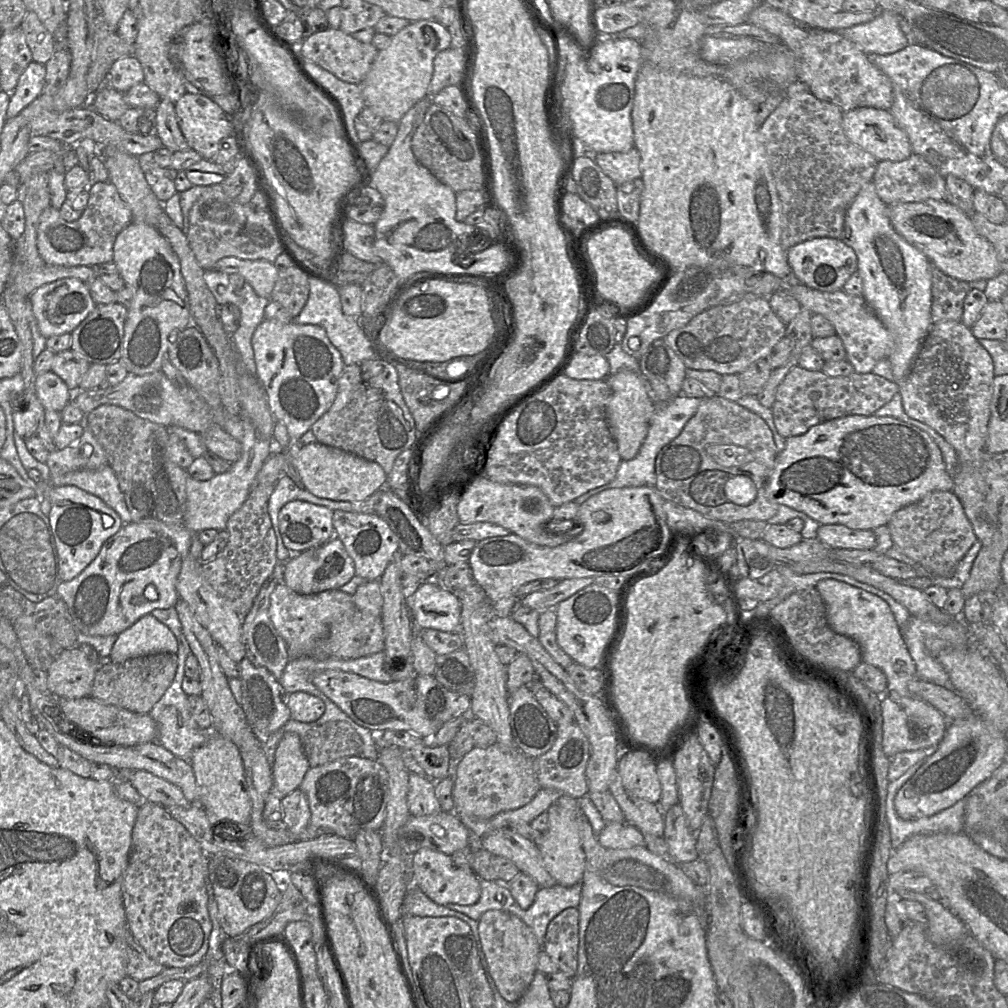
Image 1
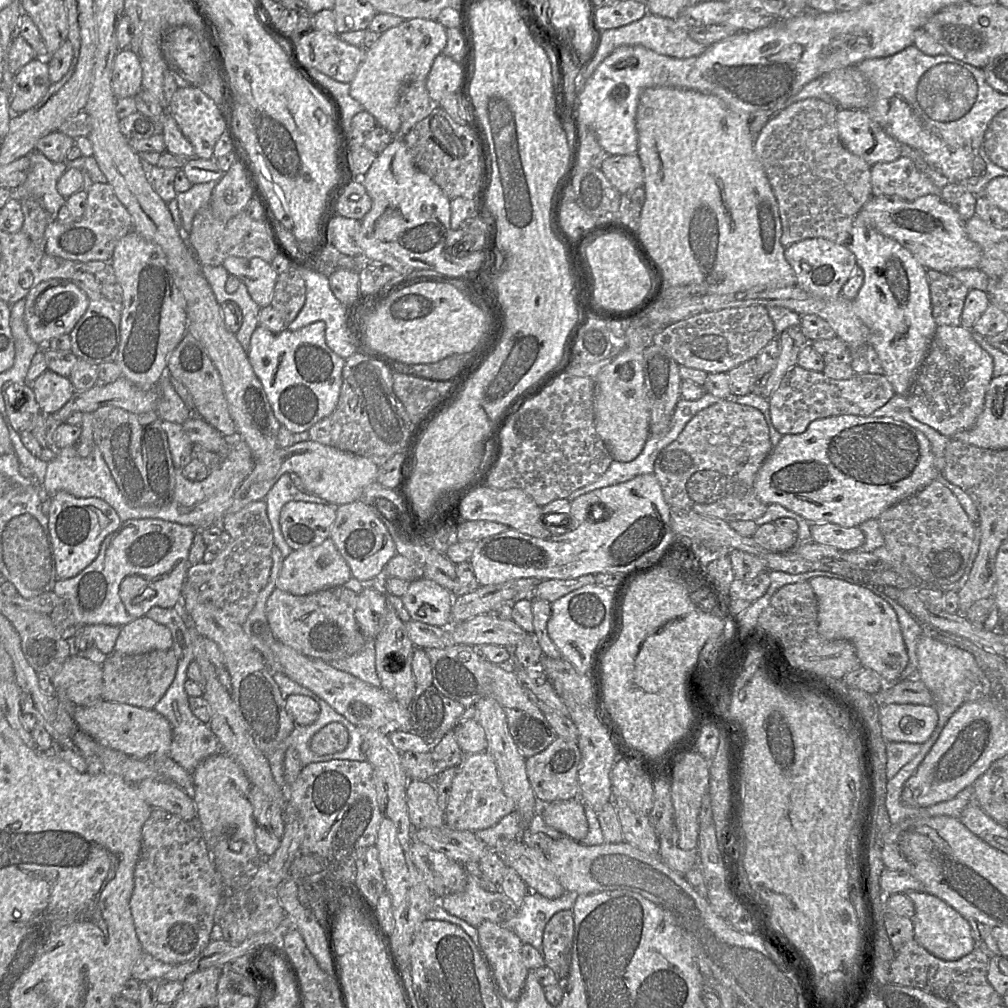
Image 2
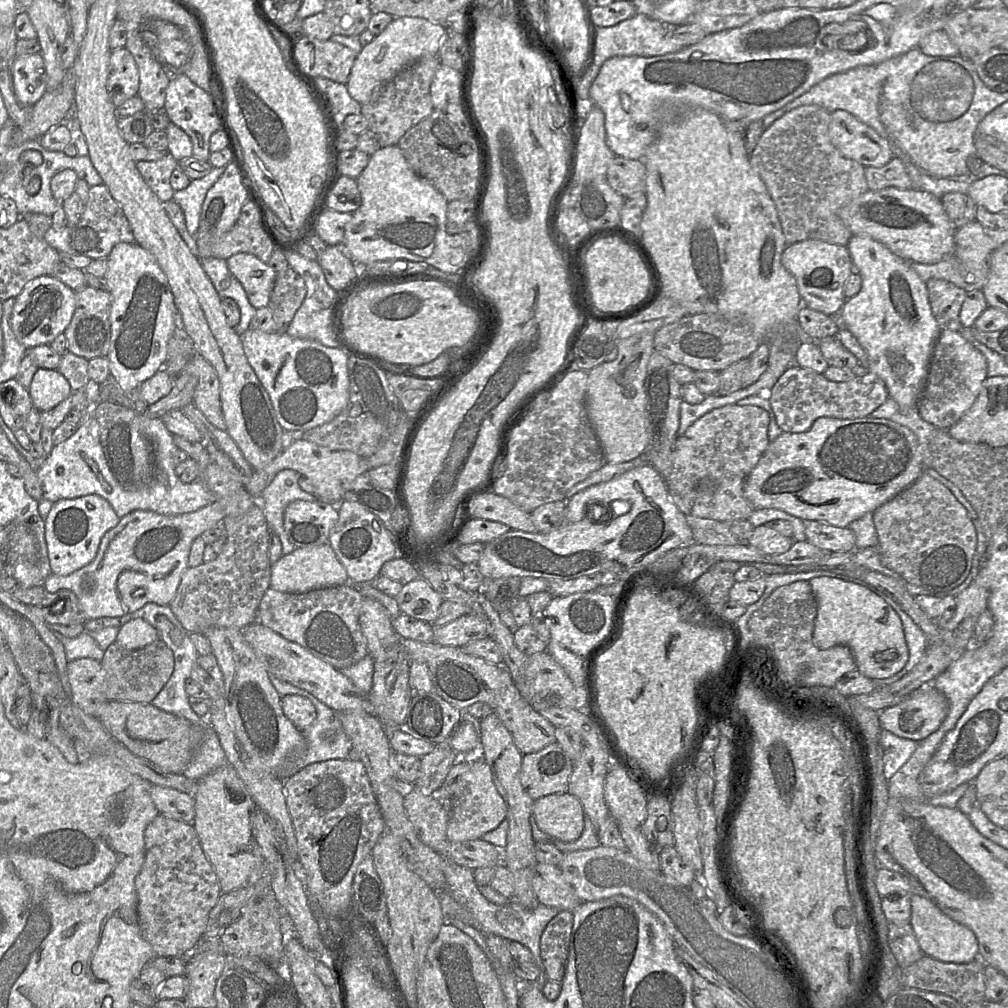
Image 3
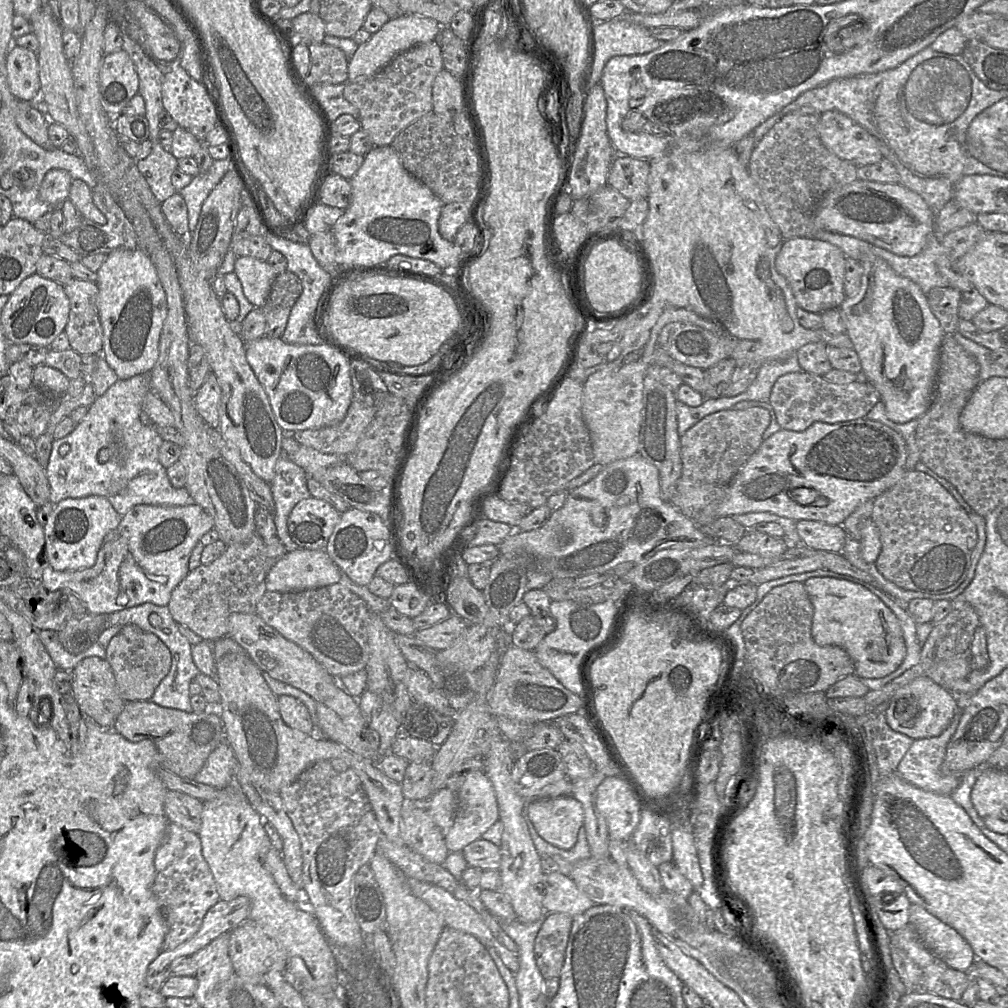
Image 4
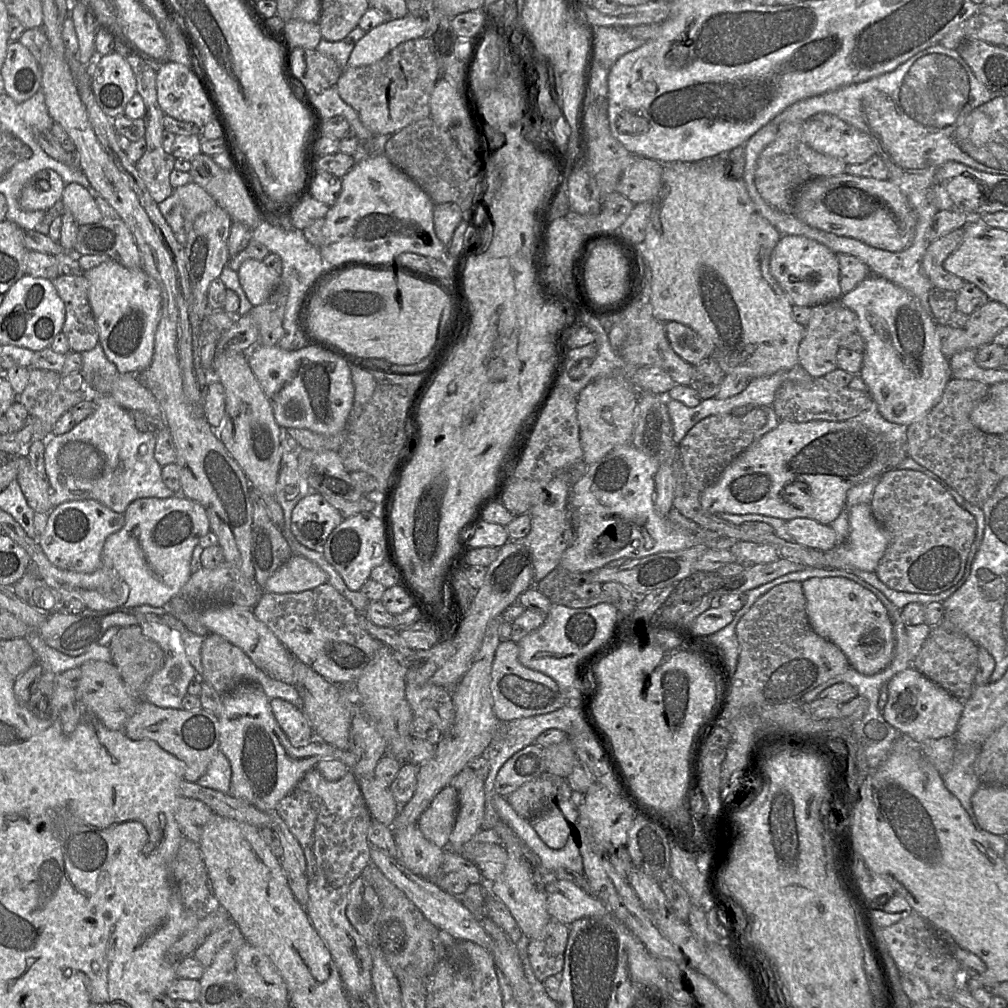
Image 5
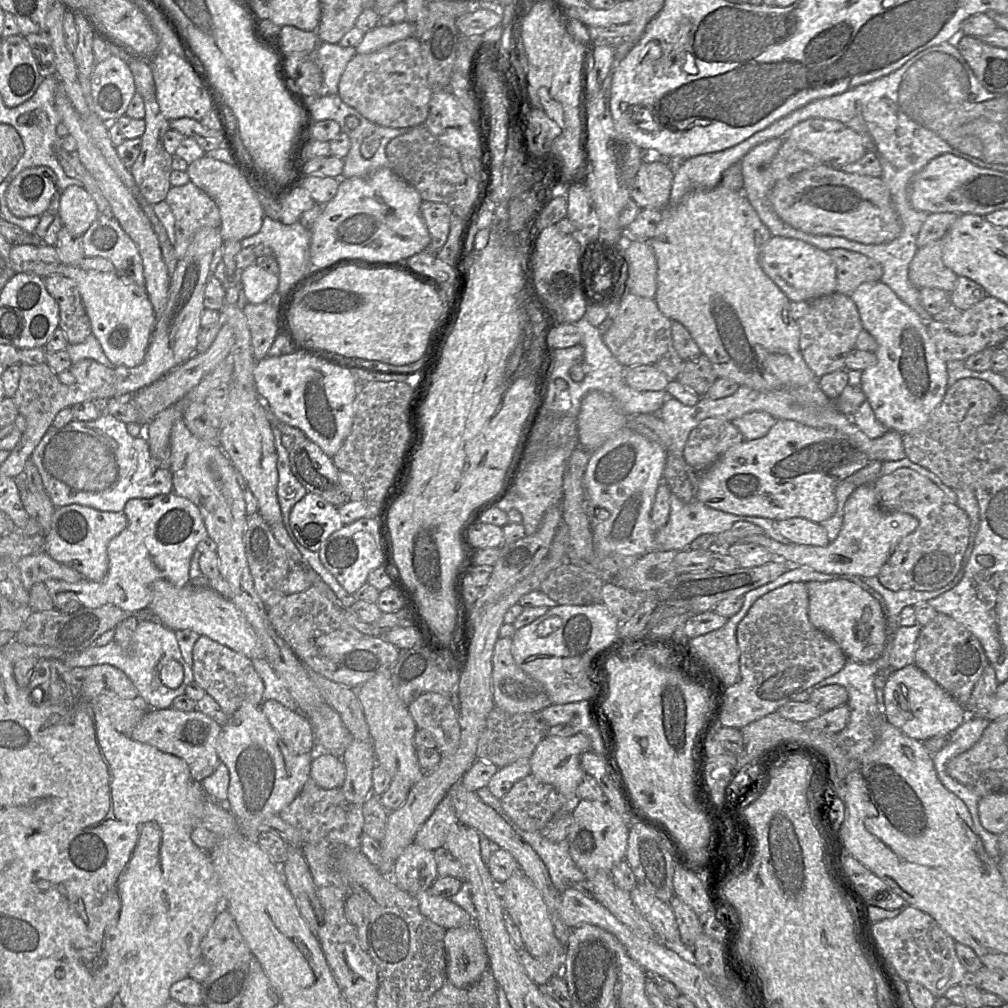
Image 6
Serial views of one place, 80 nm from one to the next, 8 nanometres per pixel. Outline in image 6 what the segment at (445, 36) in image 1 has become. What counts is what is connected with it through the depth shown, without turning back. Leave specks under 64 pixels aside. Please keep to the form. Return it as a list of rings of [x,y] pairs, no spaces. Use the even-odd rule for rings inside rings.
[[[406,20],[390,26],[377,25],[364,34],[362,41],[356,47],[356,53],[368,54],[414,34],[415,28]]]

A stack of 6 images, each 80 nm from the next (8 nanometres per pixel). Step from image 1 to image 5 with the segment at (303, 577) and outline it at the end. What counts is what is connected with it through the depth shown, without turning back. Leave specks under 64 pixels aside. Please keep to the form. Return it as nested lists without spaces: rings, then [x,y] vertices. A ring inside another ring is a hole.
[[[292,555],[278,568],[262,587],[264,592],[297,593],[327,583],[326,573],[300,555]]]

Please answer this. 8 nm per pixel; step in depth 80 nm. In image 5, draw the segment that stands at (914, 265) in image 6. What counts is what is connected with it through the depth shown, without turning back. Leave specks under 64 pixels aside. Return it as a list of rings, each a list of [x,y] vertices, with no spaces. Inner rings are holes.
[[[959,228],[931,241],[922,257],[922,271],[933,287],[958,292],[965,281],[946,271],[943,263],[964,240],[964,230]]]

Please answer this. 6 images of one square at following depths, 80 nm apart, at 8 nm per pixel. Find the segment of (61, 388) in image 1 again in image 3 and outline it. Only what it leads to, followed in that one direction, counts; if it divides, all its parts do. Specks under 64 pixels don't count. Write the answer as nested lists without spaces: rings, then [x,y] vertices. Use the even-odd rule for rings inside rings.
[[[39,368],[29,387],[33,405],[40,412],[49,411],[72,394],[68,380],[58,371]]]

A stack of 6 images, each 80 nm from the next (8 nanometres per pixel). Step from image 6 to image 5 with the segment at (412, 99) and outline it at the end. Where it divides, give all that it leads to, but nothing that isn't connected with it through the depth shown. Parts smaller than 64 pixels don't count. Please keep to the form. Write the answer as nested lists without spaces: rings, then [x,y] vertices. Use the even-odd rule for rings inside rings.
[[[420,37],[399,44],[373,64],[347,67],[337,82],[337,89],[369,131],[387,135],[430,117],[430,97],[439,78],[440,70],[429,41]]]

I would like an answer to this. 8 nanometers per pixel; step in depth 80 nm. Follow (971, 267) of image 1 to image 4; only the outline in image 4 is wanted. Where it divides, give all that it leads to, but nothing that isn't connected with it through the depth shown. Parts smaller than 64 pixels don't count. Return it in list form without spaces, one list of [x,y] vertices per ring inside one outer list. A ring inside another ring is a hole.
[[[860,179],[829,191],[818,206],[815,219],[819,228],[864,240],[904,257],[920,253],[934,231],[934,214],[917,193],[901,184]]]

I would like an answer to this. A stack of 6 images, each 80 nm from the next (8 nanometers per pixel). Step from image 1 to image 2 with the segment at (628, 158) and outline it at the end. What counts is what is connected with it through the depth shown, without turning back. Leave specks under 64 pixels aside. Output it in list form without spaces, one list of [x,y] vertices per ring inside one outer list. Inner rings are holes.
[[[638,154],[608,155],[600,169],[621,194],[644,187],[643,169]]]

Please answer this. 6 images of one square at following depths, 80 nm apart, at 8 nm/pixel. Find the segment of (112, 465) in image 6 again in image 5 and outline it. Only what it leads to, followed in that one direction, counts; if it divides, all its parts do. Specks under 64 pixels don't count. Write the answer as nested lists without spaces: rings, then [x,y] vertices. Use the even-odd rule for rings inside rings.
[[[90,393],[90,398],[93,398],[96,402],[96,407],[94,412],[85,418],[83,421],[76,423],[76,425],[67,433],[62,435],[52,435],[46,440],[44,461],[45,461],[45,471],[46,478],[50,485],[50,501],[53,507],[56,507],[64,502],[73,501],[73,500],[96,500],[113,510],[114,512],[124,514],[127,507],[135,500],[142,498],[169,498],[175,493],[166,487],[161,478],[161,466],[154,459],[154,448],[155,448],[155,435],[151,432],[139,432],[134,425],[134,418],[131,411],[123,408],[118,405],[111,397],[109,396],[96,396],[93,393]]]

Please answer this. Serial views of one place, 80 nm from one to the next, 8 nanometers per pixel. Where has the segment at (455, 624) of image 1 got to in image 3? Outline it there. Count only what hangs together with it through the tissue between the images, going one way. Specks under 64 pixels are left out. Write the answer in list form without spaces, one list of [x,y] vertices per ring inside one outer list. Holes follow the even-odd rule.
[[[422,577],[403,585],[399,594],[394,598],[402,614],[428,623],[436,619],[444,601]]]

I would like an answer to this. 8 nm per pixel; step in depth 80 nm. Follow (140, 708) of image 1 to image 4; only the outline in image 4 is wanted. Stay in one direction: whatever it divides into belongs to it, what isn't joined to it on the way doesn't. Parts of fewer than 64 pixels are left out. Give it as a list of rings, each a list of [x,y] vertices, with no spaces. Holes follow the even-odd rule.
[[[122,630],[106,648],[106,661],[116,680],[119,695],[125,702],[147,701],[171,668],[172,657],[168,647],[154,634],[142,632],[136,639],[127,638]]]

